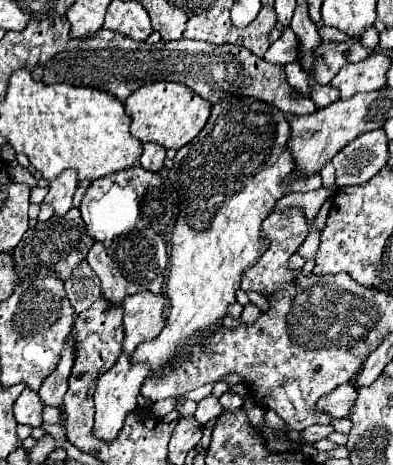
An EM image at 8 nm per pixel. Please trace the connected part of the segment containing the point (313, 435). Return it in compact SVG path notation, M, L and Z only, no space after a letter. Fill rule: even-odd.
M312 425L312 427L302 431L302 437L306 443L316 443L320 439L326 439L332 431L334 431L332 425Z

